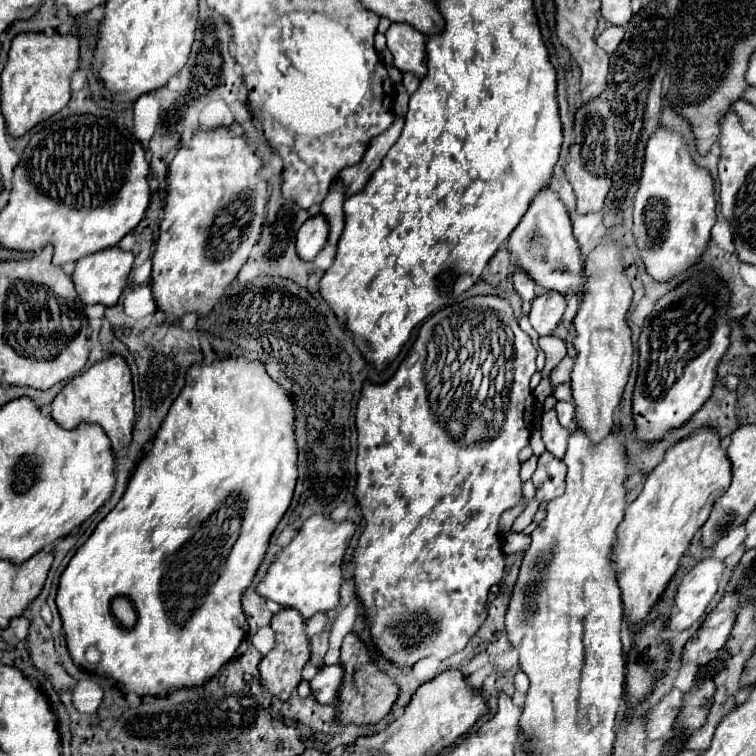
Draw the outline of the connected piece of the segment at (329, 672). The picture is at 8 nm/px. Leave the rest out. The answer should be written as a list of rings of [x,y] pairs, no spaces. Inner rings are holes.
[[[325,665],[319,673],[309,681],[313,697],[323,705],[335,705],[337,689],[343,681],[343,667],[341,665]]]

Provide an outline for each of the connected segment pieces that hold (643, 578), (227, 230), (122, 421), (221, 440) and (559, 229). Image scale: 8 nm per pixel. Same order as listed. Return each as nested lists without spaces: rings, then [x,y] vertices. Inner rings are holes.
[[[695,433],[695,437],[689,437],[689,441],[673,445],[665,453],[659,467],[655,467],[655,471],[647,477],[643,493],[625,509],[625,519],[617,527],[615,549],[611,553],[615,577],[621,589],[623,613],[629,625],[639,625],[657,605],[667,583],[677,573],[679,559],[687,551],[695,533],[707,521],[713,503],[729,489],[729,483],[731,483],[731,463],[727,461],[727,453],[725,449],[721,449],[721,441],[719,437],[715,437],[715,433]]]
[[[229,127],[199,131],[191,141],[181,145],[169,165],[169,189],[159,225],[159,239],[153,251],[151,289],[157,309],[165,313],[167,323],[181,323],[187,313],[207,315],[223,297],[229,283],[245,265],[251,247],[261,235],[267,203],[267,181],[257,175],[261,159],[247,145],[243,135],[231,135]]]
[[[111,355],[95,363],[83,375],[75,375],[51,401],[49,415],[63,429],[75,429],[79,423],[95,423],[111,439],[111,449],[121,451],[131,441],[135,407],[133,407],[133,383],[131,371],[121,355]]]
[[[243,357],[217,359],[211,365],[193,365],[187,373],[187,385],[183,393],[171,405],[171,413],[167,421],[163,421],[163,429],[159,429],[151,451],[137,465],[127,485],[125,495],[115,505],[115,509],[95,527],[91,537],[79,547],[79,551],[69,561],[67,569],[61,575],[59,591],[57,591],[57,609],[63,621],[63,631],[67,637],[67,649],[75,661],[75,665],[95,673],[115,679],[125,691],[133,691],[139,697],[163,697],[167,691],[177,691],[183,687],[199,687],[207,683],[211,677],[219,673],[219,669],[233,657],[241,641],[247,633],[247,621],[241,609],[241,595],[251,585],[257,567],[261,565],[271,533],[285,515],[295,481],[297,481],[297,445],[293,435],[295,409],[291,399],[287,399],[281,385],[277,385],[265,371],[263,363],[247,361]],[[89,647],[97,647],[101,653],[99,663],[89,663],[85,659],[85,651]]]
[[[549,187],[541,189],[529,203],[529,209],[523,215],[521,223],[509,235],[507,251],[513,263],[521,271],[525,271],[539,287],[547,291],[557,291],[561,295],[569,293],[575,293],[577,297],[583,295],[583,285],[585,285],[583,259],[579,243],[573,235],[571,217],[559,195]]]

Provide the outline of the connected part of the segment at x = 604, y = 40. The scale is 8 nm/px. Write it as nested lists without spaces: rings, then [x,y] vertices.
[[[609,25],[609,27],[607,27],[607,29],[597,37],[597,45],[599,45],[601,49],[605,49],[607,53],[613,53],[613,51],[617,49],[617,45],[621,43],[623,33],[625,33],[625,29],[623,29],[623,27]]]

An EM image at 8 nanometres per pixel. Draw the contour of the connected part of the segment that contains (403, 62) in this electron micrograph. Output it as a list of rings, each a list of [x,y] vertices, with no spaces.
[[[391,23],[387,35],[387,47],[393,53],[393,65],[401,73],[415,73],[423,79],[427,75],[425,43],[427,37],[407,23]]]

